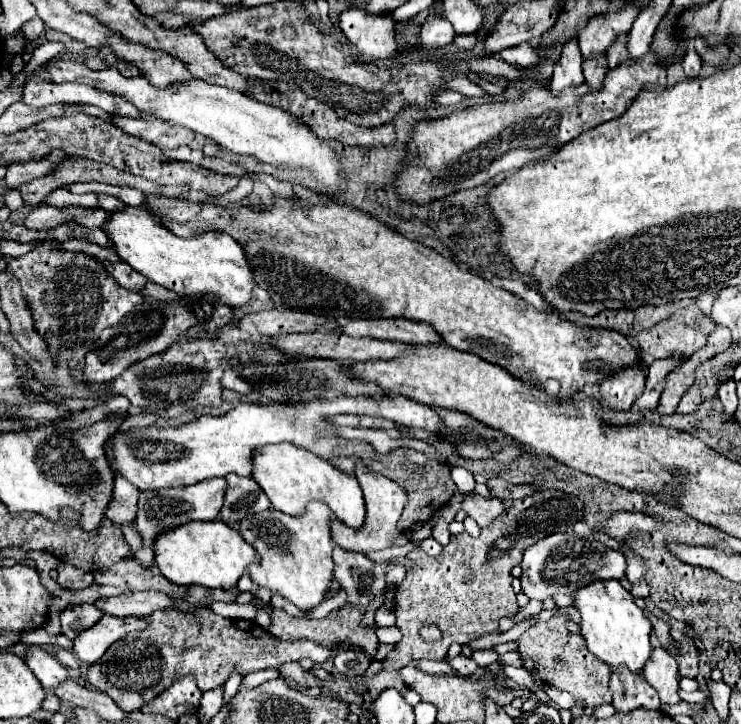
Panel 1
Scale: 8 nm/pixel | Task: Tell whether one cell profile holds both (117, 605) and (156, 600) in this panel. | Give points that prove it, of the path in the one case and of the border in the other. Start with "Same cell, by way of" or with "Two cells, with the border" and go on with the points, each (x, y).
Same cell, by way of (137, 606)

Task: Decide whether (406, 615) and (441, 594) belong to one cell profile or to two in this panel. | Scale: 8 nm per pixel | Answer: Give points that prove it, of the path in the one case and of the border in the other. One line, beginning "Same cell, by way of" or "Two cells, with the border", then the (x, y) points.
Same cell, by way of (424, 605)

